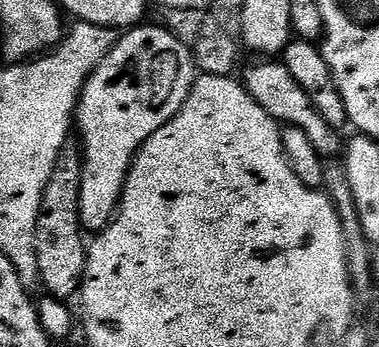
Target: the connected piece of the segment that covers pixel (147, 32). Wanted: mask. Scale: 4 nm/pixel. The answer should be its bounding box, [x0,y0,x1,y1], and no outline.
[75,23,195,235]

